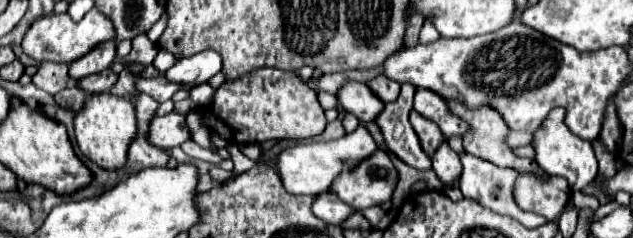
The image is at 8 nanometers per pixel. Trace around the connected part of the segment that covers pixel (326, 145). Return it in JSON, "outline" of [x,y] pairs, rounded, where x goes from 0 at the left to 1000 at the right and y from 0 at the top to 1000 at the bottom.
{"outline":[[[569,521],[556,563],[547,563],[534,588],[521,588],[521,597],[474,597],[464,605],[452,630],[445,630],[439,647],[439,731],[445,748],[449,790],[458,815],[509,815],[521,790],[521,773],[528,765],[528,748],[534,748],[534,731],[550,706],[559,714],[559,697],[566,697],[566,681],[578,672],[585,647],[591,647],[597,630],[594,597],[588,588],[585,555]]]}

